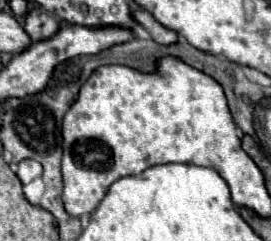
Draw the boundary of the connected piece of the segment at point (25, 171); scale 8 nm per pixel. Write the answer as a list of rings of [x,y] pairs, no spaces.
[[[21,160],[19,168],[17,168],[17,176],[23,184],[31,182],[33,178],[39,176],[39,164],[35,160]]]

